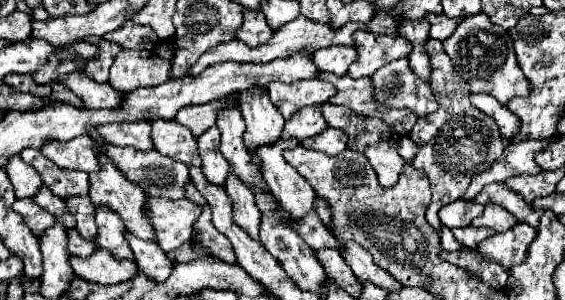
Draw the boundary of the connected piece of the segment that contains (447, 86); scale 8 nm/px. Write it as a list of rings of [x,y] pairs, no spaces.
[[[430,38],[426,50],[430,54],[430,64],[432,64],[430,88],[438,102],[438,110],[418,118],[416,126],[410,132],[410,138],[418,144],[418,154],[412,160],[412,164],[416,168],[422,168],[430,178],[432,202],[426,210],[426,220],[436,228],[436,232],[440,232],[442,224],[438,220],[438,210],[466,194],[472,178],[484,172],[502,156],[504,142],[494,118],[472,106],[470,102],[472,92],[468,88],[468,82],[452,68],[452,62],[444,52],[442,42]]]

